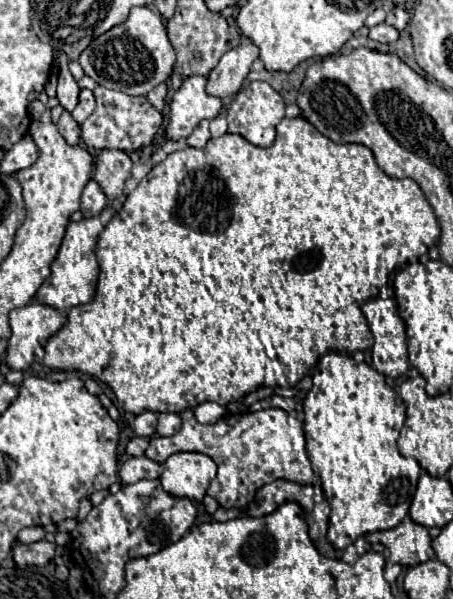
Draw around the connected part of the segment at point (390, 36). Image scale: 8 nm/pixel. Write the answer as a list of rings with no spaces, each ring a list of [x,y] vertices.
[[[383,22],[383,24],[379,24],[379,26],[369,30],[369,38],[377,40],[377,42],[397,42],[399,40],[399,32],[393,26]]]

